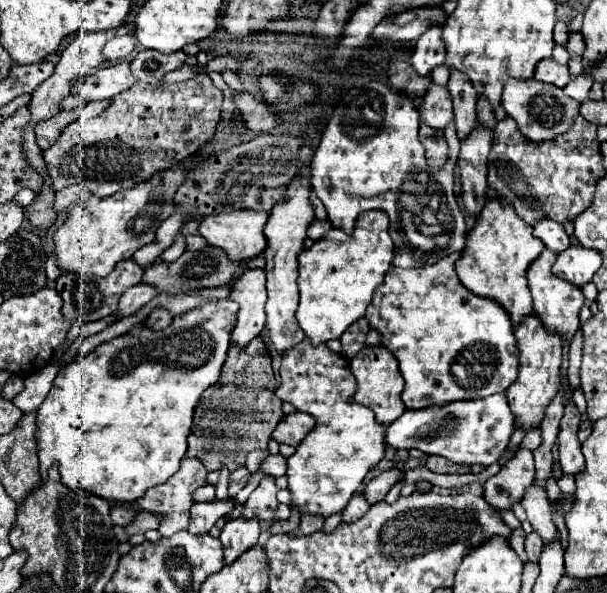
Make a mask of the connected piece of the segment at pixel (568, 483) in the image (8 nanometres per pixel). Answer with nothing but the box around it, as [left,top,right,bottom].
[558,474,576,498]

